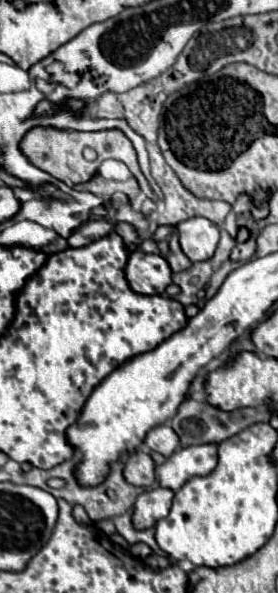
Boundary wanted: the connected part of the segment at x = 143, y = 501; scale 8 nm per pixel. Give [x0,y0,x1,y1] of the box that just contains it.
[131,487,173,531]

